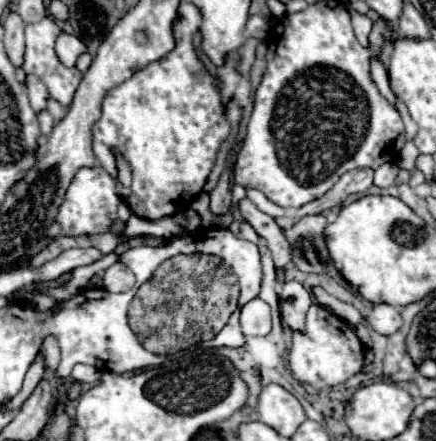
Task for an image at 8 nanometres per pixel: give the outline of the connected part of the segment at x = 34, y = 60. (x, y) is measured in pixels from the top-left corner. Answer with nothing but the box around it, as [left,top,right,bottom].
[22,16,82,106]

